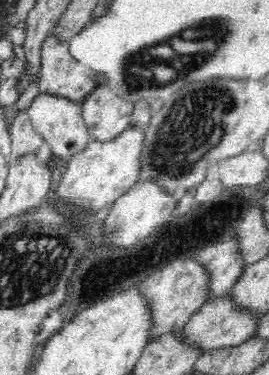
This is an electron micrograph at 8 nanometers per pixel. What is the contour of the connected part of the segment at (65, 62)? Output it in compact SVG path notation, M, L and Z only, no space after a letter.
M47 37L40 45L39 94L82 103L95 88L93 75L70 58L66 43Z

